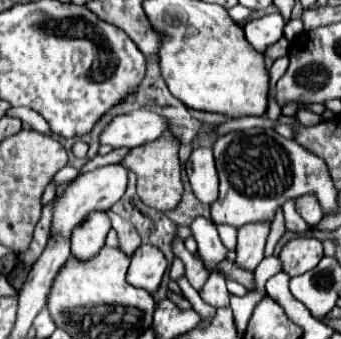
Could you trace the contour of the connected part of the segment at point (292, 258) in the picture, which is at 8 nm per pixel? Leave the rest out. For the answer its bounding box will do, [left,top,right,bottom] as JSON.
[280,237,324,277]

